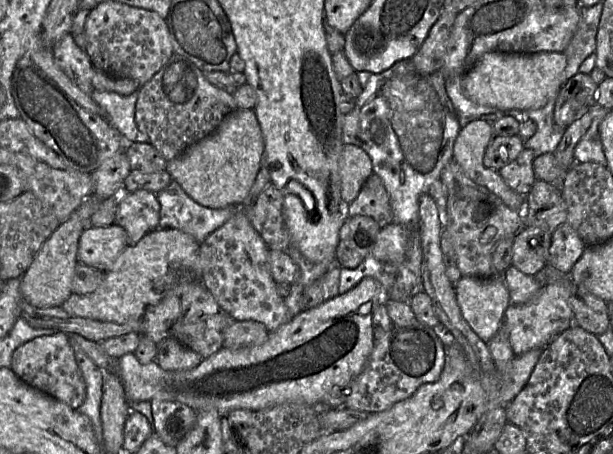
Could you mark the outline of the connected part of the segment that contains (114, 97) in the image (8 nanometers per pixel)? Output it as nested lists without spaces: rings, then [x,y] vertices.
[[[93,90],[92,99],[100,106],[104,118],[123,137],[126,143],[149,143],[149,137],[141,132],[135,122],[135,107],[139,90],[123,96],[114,92]]]

